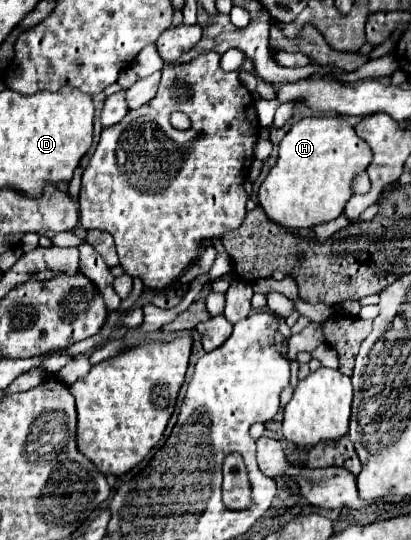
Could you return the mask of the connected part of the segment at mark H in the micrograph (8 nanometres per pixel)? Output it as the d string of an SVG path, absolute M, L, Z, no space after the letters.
M306 117L292 123L278 147L278 161L258 189L258 205L266 217L282 229L310 229L340 217L346 201L352 197L352 181L372 163L370 145L340 117Z

